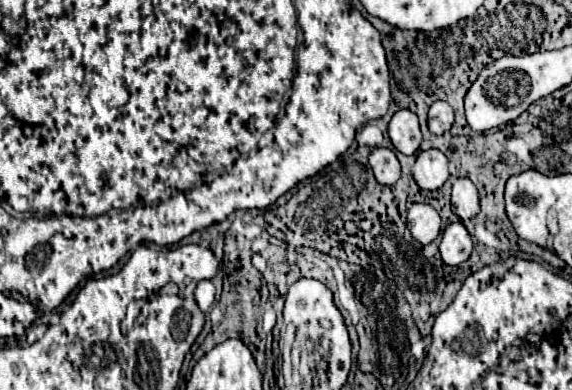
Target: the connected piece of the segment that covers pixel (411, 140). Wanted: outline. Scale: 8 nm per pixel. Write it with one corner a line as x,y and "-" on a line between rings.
396,111
390,125
388,125
388,135
392,145
404,153
404,155
414,155
422,143
422,133
420,133
420,125
418,125
418,117
408,111

